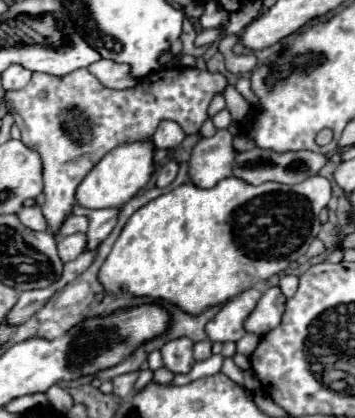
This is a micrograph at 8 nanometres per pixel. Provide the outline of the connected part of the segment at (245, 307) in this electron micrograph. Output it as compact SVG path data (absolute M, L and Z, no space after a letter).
M249 288L235 298L231 298L227 304L221 306L221 310L215 314L215 318L205 326L205 332L211 342L237 342L245 336L243 322L259 302L261 292L257 288Z

